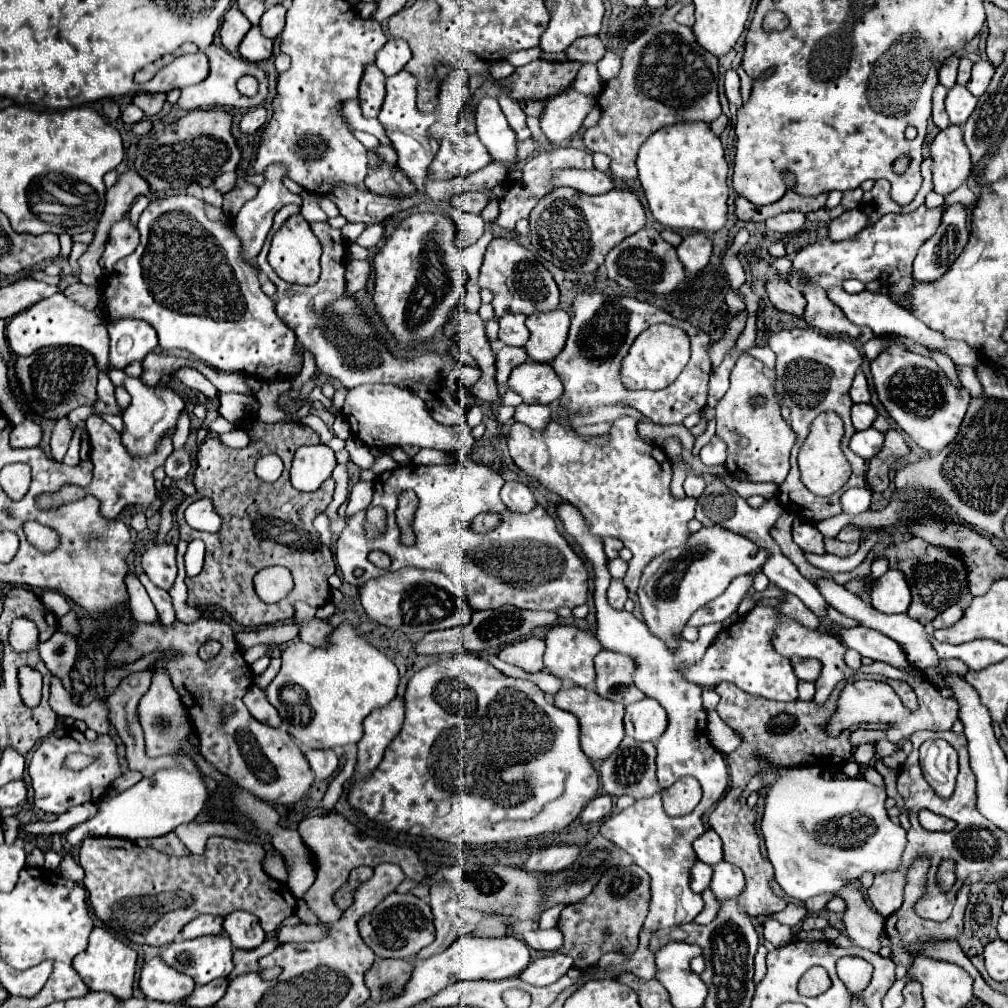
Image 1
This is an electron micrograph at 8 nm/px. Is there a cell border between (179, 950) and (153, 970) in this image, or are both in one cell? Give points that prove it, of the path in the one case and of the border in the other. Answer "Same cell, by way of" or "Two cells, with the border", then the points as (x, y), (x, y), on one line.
Two cells, with the border (159, 956), (162, 958), (162, 961), (166, 962), (166, 965), (173, 967), (184, 975), (192, 977), (195, 981), (195, 986)

